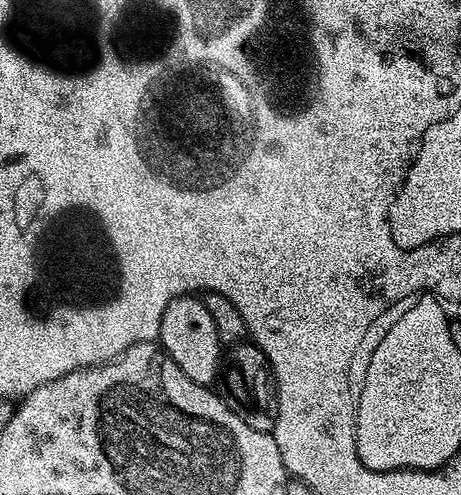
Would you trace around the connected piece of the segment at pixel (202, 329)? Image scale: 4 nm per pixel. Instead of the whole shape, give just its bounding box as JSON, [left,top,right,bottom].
[158,295,222,385]

